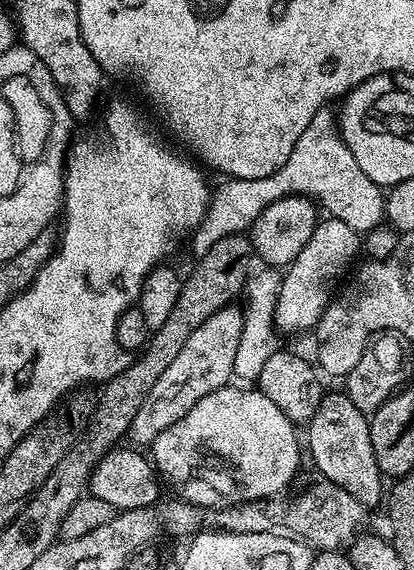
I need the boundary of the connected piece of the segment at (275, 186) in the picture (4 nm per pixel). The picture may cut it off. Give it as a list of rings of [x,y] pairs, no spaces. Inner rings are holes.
[[[329,106],[320,108],[315,118],[307,122],[307,130],[299,134],[299,142],[295,142],[291,158],[287,158],[281,171],[274,176],[248,181],[249,196],[257,204],[233,204],[234,185],[229,182],[225,182],[218,192],[216,189],[212,193],[209,209],[205,211],[205,217],[191,236],[194,257],[205,256],[207,250],[215,246],[215,242],[219,242],[219,238],[252,229],[265,207],[284,201],[288,197],[285,196],[288,192],[318,196],[322,206],[329,211],[326,213],[332,219],[347,222],[347,226],[351,226],[351,230],[355,230],[358,234],[366,234],[365,232],[371,231],[380,220],[382,222],[386,215],[386,197],[383,195],[382,185],[373,181],[371,176],[363,174],[363,170],[359,170],[359,162],[355,162],[351,150],[345,145],[338,117],[331,108]]]

